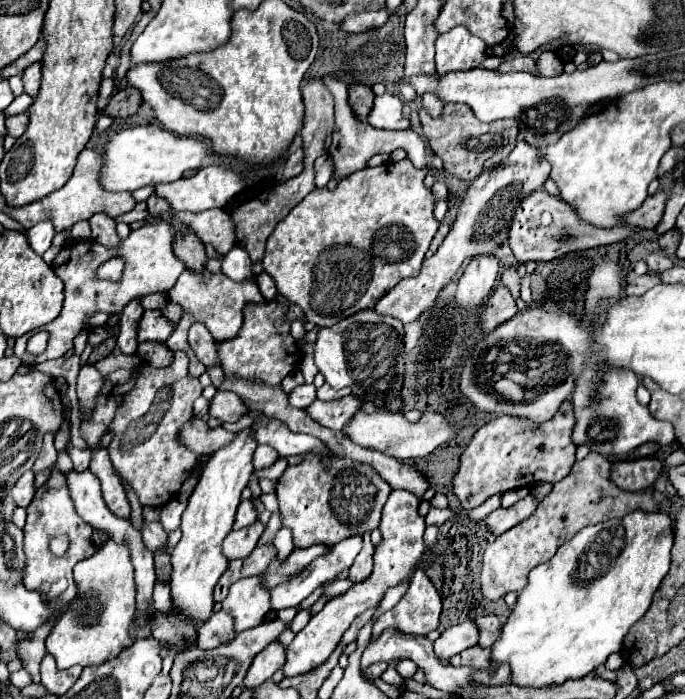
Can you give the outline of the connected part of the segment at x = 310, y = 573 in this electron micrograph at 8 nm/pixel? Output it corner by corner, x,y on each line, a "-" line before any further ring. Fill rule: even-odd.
354,535
328,548
324,556
312,560
300,574
290,580
278,584
272,590
272,610
280,608
296,608
306,596
310,596
318,586
338,578
344,570
348,570
363,547
360,535

